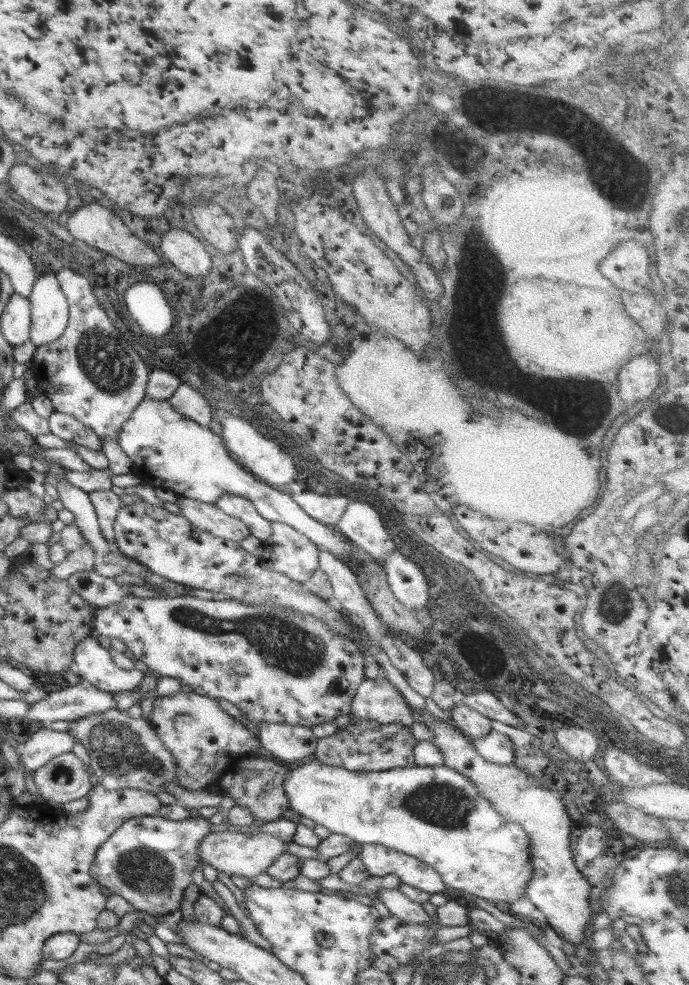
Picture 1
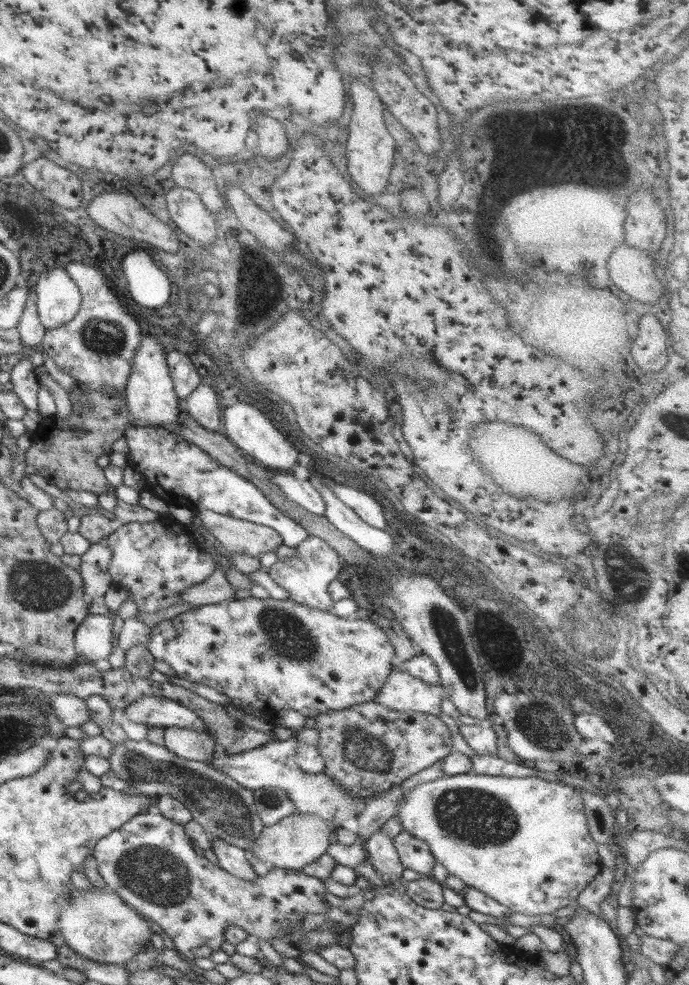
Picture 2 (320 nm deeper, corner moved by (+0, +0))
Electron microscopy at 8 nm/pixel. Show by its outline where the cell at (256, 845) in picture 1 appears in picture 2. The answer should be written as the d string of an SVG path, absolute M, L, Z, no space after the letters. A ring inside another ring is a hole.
M295 813L282 818L272 826L265 826L262 834L247 848L246 852L252 851L258 860L262 860L271 868L303 870L305 866L327 853L331 845L330 834L336 830L337 826L334 823L326 822L318 816Z

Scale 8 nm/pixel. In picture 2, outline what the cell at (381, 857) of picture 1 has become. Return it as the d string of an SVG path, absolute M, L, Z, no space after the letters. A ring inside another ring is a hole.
M403 830L395 836L393 843L405 869L410 868L424 877L431 878L432 868L434 868L437 860L427 842Z

